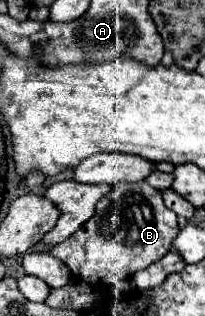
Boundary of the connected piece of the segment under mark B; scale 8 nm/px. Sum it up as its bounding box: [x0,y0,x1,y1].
[48,181,178,285]

